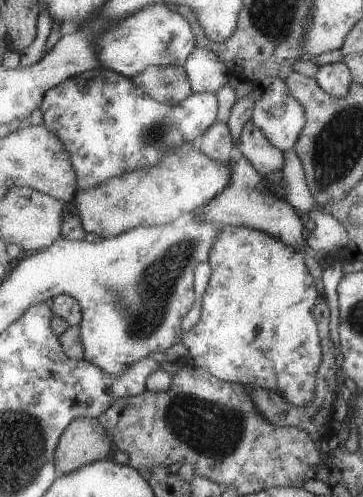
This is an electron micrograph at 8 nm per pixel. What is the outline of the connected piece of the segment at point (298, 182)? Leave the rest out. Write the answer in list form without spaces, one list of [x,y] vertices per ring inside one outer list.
[[[295,150],[283,152],[283,155],[285,155],[285,165],[281,170],[283,171],[283,185],[287,191],[287,200],[300,214],[309,215],[317,205],[317,201],[309,189],[301,158]]]

